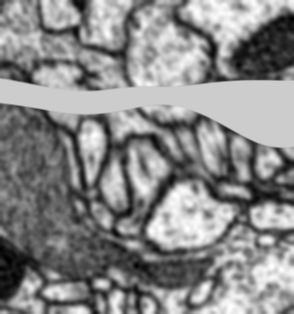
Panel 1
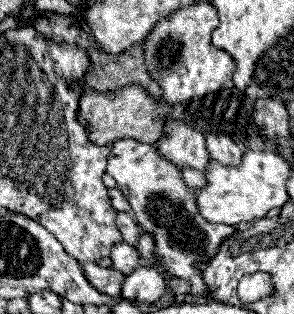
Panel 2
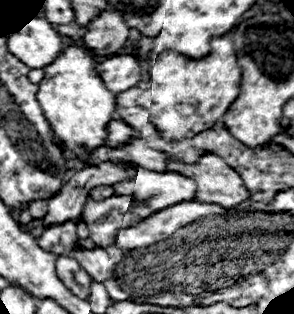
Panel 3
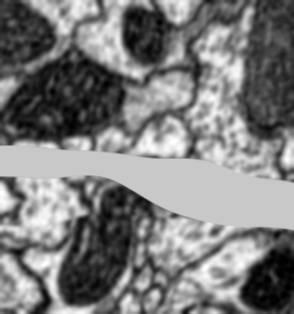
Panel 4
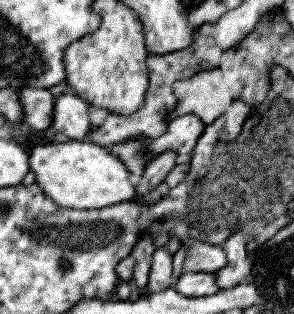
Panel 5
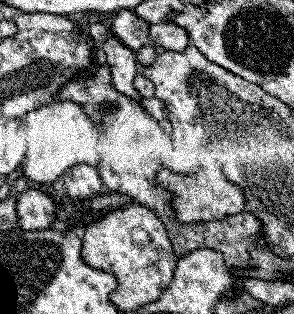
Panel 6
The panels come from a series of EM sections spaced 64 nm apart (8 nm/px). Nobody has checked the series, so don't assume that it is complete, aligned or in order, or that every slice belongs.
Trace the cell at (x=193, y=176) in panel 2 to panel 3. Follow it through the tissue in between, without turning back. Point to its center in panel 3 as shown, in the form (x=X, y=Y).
(x=119, y=132)

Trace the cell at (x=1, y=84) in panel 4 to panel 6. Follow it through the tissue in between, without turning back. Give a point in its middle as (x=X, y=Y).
(x=37, y=210)

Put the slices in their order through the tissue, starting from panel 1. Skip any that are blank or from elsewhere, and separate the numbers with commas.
1, 5, 3, 6, 2, 4

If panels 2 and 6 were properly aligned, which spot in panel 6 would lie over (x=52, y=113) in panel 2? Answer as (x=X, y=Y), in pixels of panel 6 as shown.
(x=264, y=191)

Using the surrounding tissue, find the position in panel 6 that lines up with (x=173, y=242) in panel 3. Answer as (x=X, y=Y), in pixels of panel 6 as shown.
(x=205, y=124)

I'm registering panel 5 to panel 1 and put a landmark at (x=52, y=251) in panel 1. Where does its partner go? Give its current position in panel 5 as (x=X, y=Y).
(x=226, y=211)

